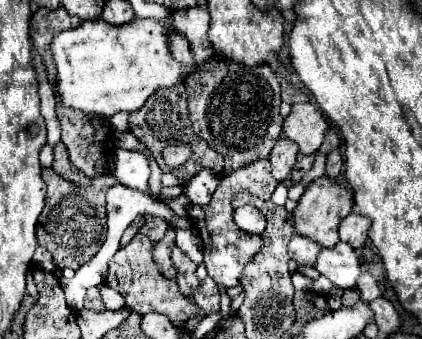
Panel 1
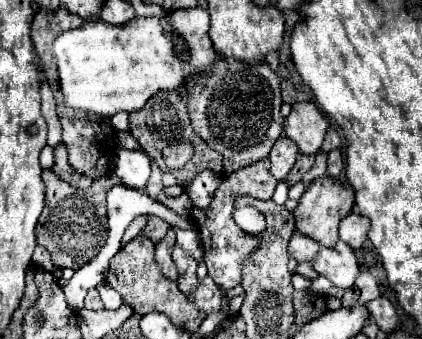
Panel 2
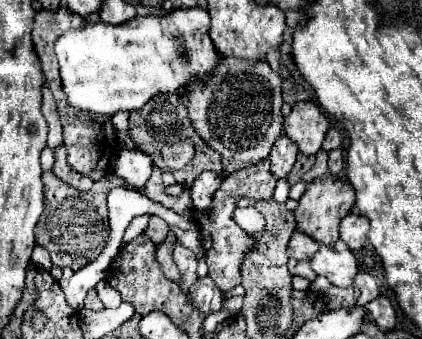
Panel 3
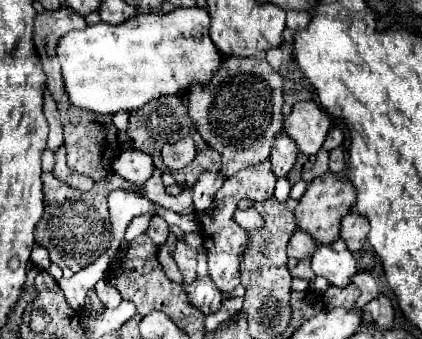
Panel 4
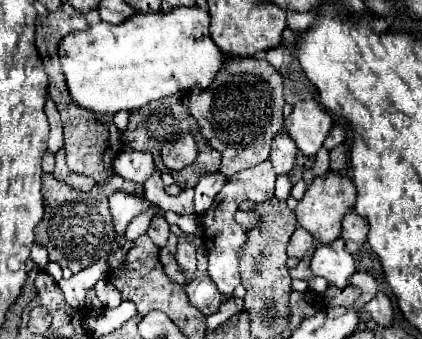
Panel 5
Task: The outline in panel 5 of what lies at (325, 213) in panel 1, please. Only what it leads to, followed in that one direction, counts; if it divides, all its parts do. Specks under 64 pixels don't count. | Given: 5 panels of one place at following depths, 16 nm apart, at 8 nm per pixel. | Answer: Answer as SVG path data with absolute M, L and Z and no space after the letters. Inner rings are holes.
M326 172L324 176L318 176L308 186L304 198L296 206L296 218L302 228L306 228L320 244L330 244L332 240L340 238L342 232L342 218L352 210L356 202L356 186L350 180L350 176L340 176L340 172Z

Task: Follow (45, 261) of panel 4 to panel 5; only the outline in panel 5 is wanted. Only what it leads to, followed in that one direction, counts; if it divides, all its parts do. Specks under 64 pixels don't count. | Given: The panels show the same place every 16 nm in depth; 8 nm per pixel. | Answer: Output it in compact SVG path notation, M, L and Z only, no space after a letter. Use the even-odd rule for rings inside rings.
M32 244L32 260L44 270L44 264L48 264L48 254L46 254L46 248L40 246L40 244Z

